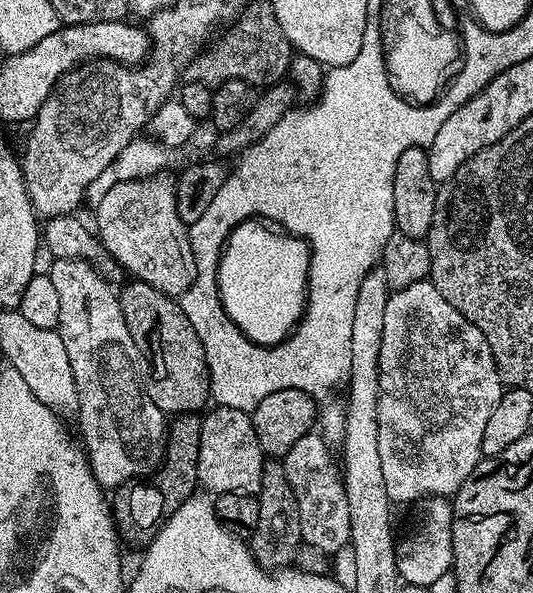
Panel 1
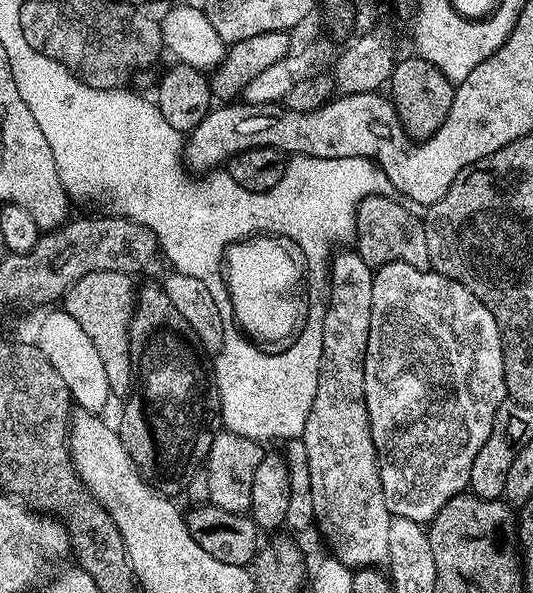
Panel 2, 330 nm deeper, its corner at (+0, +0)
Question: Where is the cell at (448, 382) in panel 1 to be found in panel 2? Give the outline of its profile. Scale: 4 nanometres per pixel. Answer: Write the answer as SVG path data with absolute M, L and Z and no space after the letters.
M406 262L384 264L381 268L375 269L372 285L374 298L370 310L370 342L366 346L364 385L366 386L368 425L374 438L376 459L380 462L382 494L393 516L430 522L436 517L438 510L442 510L442 506L450 502L450 498L461 495L468 488L470 466L474 466L474 458L478 450L482 450L482 442L490 438L490 426L494 426L494 414L508 395L498 322L494 322L494 314L490 314L490 310L486 310L486 306L482 306L482 302L478 302L478 298L474 298L474 294L470 294L470 290L466 290L458 282L439 276L431 270L415 268Z

